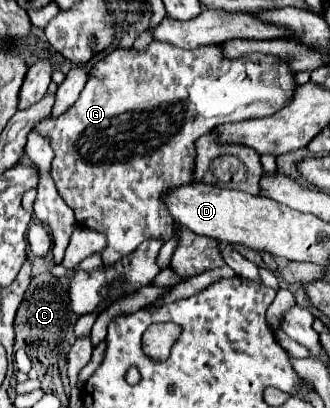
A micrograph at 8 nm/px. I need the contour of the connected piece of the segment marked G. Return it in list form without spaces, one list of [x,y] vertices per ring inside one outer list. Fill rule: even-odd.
[[[152,41],[144,53],[136,53],[134,49],[114,49],[104,59],[96,61],[78,101],[64,111],[64,115],[48,115],[44,121],[36,123],[36,129],[32,131],[46,135],[50,141],[54,149],[52,179],[56,181],[60,195],[64,195],[66,205],[74,209],[80,227],[102,231],[108,237],[102,261],[104,265],[114,265],[122,257],[134,253],[136,247],[148,239],[166,243],[172,237],[174,221],[160,197],[178,185],[194,181],[194,141],[198,137],[222,123],[268,117],[276,113],[288,103],[294,87],[294,73],[290,73],[286,61],[272,55],[256,53],[244,59],[224,59],[218,45],[184,51]],[[192,83],[194,103],[188,95],[188,87]]]

